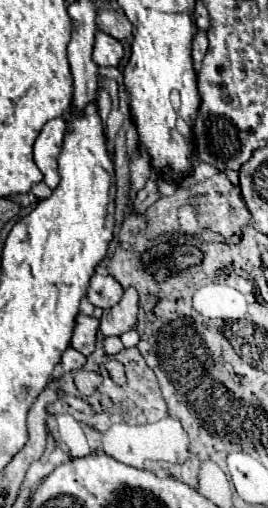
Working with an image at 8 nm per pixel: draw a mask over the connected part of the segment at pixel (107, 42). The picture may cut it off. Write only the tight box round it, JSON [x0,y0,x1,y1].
[92,29,124,67]

